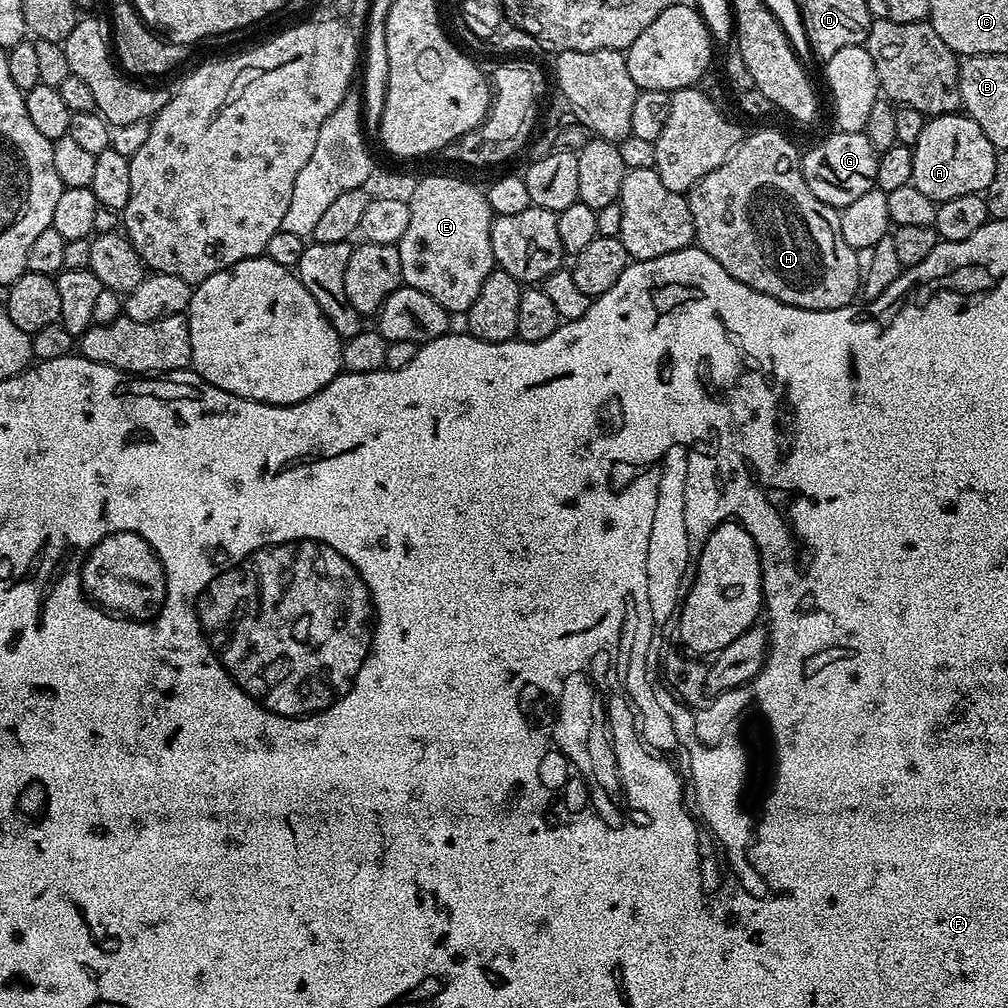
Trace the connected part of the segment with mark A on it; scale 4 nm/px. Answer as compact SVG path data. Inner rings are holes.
M967 114L933 116L918 134L912 148L914 170L911 184L934 201L962 198L962 194L987 193L994 182L998 150L982 134L982 126Z

